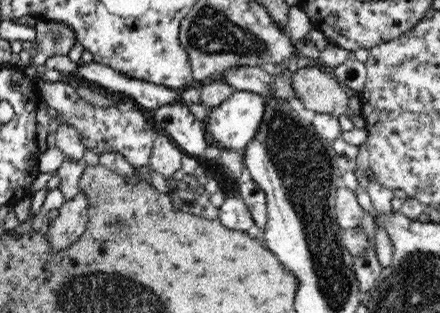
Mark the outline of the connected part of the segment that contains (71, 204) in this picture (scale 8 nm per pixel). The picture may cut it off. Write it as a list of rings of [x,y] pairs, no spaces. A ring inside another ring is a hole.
[[[82,189],[63,203],[59,215],[50,221],[50,228],[46,231],[49,244],[55,252],[69,248],[84,235],[89,207],[88,197]]]

